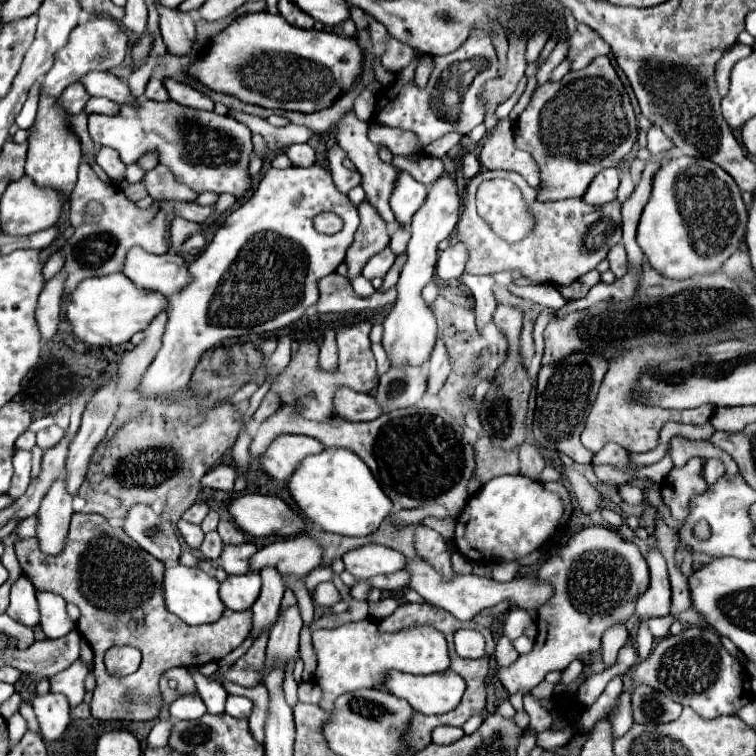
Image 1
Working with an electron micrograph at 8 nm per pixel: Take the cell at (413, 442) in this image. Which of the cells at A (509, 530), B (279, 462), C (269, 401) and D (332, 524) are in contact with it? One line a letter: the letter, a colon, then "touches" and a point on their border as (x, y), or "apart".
A: touches (464, 508)
B: touches (292, 433)
C: touches (269, 415)
D: touches (367, 466)

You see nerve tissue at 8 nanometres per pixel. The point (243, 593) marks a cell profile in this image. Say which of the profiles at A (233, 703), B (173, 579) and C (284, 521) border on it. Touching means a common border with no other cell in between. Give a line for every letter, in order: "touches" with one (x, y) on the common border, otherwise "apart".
A: apart
B: touches (220, 598)
C: apart

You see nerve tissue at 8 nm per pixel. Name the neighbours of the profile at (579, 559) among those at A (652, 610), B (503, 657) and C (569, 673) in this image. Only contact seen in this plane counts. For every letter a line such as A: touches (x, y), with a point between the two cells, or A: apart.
A: touches (647, 587)
B: touches (511, 663)
C: touches (569, 663)

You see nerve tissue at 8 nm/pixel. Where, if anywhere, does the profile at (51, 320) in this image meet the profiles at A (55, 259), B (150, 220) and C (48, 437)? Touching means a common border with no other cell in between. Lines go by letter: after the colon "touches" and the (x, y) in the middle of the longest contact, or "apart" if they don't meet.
A: touches (53, 275)
B: touches (64, 282)
C: apart

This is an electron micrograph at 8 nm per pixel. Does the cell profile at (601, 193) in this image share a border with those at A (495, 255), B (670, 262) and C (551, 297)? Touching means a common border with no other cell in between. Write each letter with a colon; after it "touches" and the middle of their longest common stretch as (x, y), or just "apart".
A: touches (597, 204)
B: apart
C: apart

